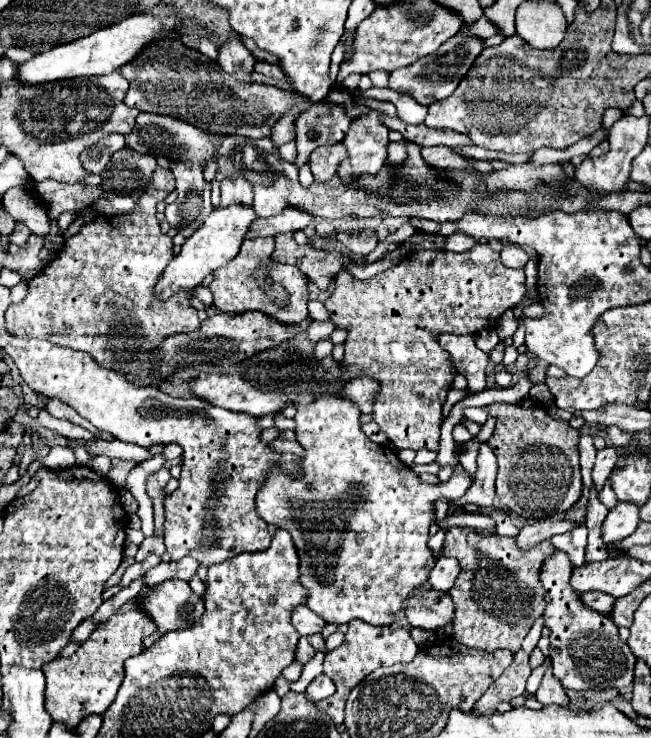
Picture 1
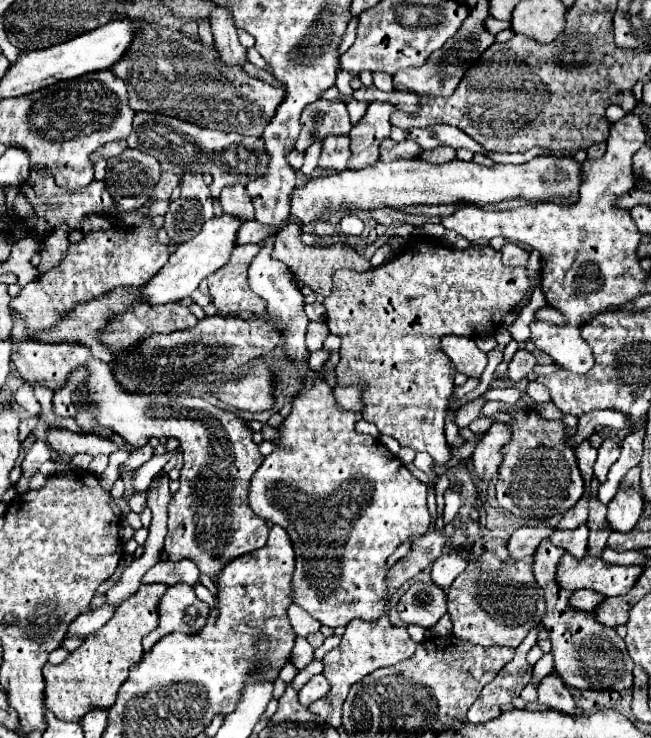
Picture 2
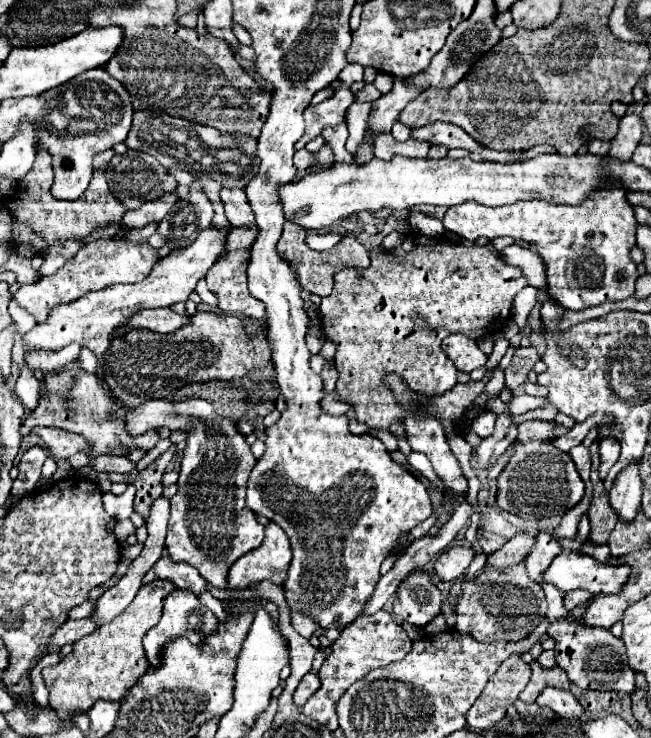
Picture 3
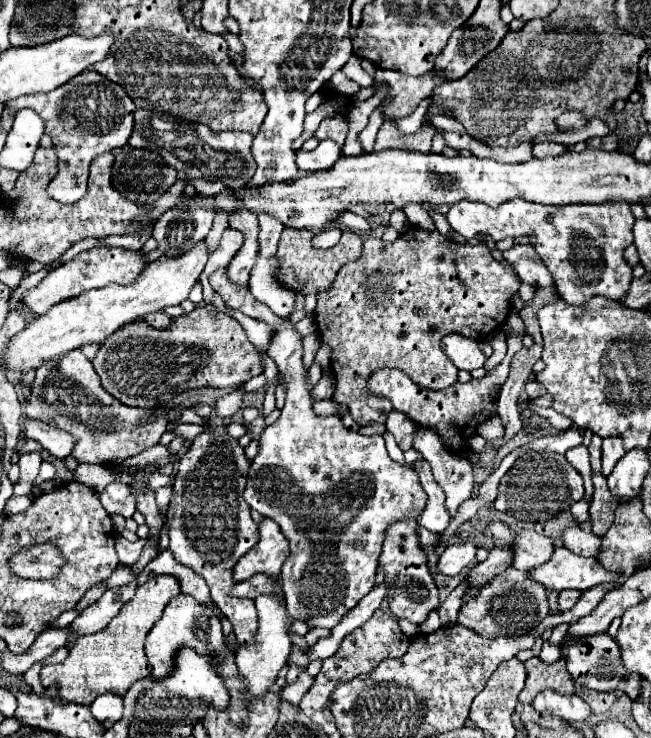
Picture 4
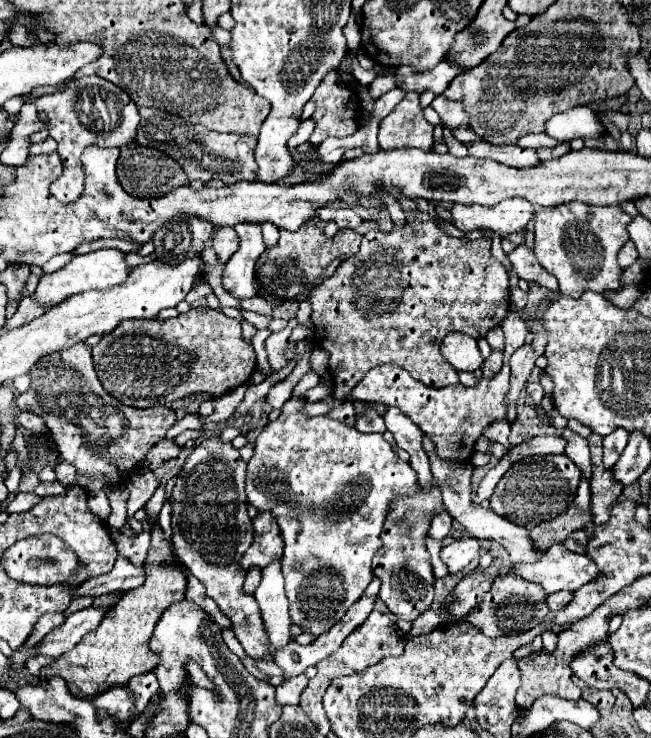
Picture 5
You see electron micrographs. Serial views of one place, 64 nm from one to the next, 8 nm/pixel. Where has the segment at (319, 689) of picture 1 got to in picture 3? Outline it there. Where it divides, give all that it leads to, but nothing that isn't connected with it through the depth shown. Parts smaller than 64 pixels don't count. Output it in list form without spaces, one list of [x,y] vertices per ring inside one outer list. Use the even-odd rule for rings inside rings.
[[[308,672],[308,674],[300,680],[300,684],[298,684],[296,692],[294,692],[294,704],[296,704],[296,706],[302,706],[302,704],[304,704],[304,702],[306,702],[318,688],[320,688],[318,674]]]

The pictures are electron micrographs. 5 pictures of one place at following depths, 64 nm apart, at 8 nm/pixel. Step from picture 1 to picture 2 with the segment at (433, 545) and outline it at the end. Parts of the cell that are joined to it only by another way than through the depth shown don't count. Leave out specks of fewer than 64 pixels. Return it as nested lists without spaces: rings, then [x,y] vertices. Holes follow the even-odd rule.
[[[447,489],[444,492],[444,501],[445,507],[443,512],[443,520],[444,520],[444,527],[439,532],[444,532],[445,527],[452,522],[455,516],[459,512],[459,508],[461,505],[459,494],[452,491],[451,489]]]

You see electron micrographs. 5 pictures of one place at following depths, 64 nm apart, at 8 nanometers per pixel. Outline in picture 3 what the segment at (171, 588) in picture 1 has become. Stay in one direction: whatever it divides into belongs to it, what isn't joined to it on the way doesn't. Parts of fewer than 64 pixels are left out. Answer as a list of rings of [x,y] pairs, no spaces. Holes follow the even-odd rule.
[[[174,590],[166,602],[164,602],[164,614],[162,620],[144,636],[144,650],[146,650],[146,658],[150,664],[160,664],[160,648],[164,648],[164,644],[168,640],[174,640],[176,636],[184,636],[194,644],[202,644],[208,636],[212,636],[212,632],[216,632],[218,628],[218,618],[200,604],[200,600],[196,596],[192,596],[192,592],[188,590]]]

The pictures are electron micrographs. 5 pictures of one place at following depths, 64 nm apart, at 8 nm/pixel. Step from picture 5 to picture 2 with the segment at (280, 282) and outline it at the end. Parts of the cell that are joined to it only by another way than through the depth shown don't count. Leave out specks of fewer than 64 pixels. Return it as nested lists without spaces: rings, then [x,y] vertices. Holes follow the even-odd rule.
[[[286,224],[278,232],[272,256],[276,256],[276,260],[284,262],[294,272],[294,276],[298,278],[298,282],[302,286],[308,286],[310,290],[314,290],[320,296],[328,296],[332,292],[332,274],[336,270],[350,268],[356,272],[366,272],[370,268],[370,260],[362,254],[360,248],[352,248],[348,244],[332,244],[328,248],[310,248],[310,246],[302,244],[300,236],[302,236],[302,228],[298,224]]]

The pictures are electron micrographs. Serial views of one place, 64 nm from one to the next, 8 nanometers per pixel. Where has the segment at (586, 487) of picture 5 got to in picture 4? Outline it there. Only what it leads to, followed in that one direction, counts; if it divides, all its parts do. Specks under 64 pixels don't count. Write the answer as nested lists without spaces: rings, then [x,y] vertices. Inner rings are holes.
[[[584,496],[582,500],[578,500],[578,502],[572,506],[572,514],[576,514],[576,518],[578,518],[580,522],[586,522],[586,520],[588,520],[588,504],[590,504],[590,500]]]

